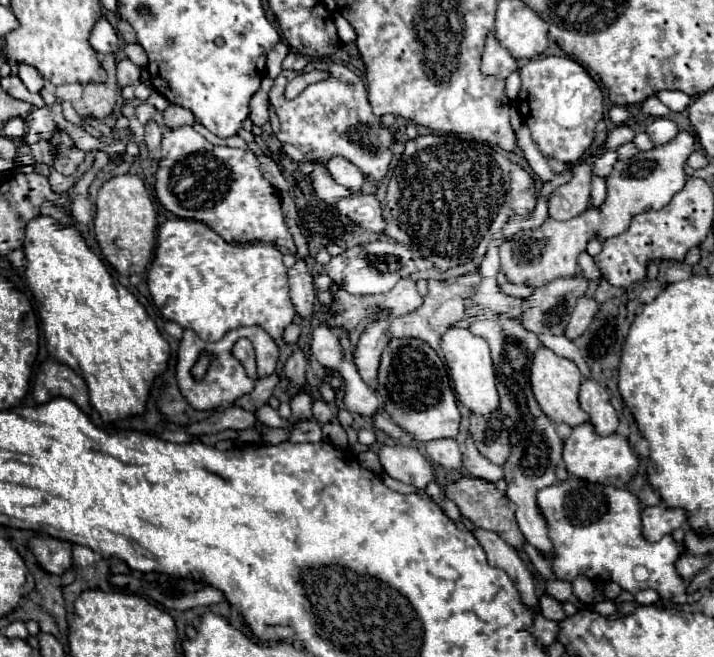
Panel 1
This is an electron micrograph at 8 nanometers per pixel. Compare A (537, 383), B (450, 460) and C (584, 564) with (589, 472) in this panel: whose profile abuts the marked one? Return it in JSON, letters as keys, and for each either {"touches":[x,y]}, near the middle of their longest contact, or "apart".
{"A":{"touches":[580,424]},"B":"apart","C":{"touches":[597,482]}}

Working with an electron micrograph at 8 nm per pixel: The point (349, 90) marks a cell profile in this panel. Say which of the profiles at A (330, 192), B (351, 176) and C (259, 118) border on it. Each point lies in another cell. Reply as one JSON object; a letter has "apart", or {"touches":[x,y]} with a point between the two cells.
{"A":{"touches":[316,162]},"B":{"touches":[350,162]},"C":{"touches":[269,92]}}

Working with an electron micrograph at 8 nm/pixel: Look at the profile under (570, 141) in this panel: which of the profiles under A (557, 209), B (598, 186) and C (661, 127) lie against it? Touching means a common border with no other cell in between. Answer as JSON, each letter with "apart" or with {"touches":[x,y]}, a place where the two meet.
{"A":{"touches":[581,160]},"B":"apart","C":"apart"}

